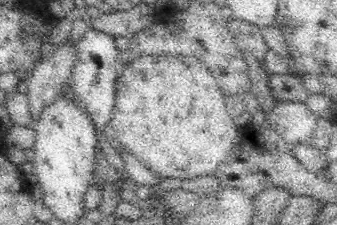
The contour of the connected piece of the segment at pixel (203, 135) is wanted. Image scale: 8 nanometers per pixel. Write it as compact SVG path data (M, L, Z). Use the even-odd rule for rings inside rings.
M137 56L117 76L110 130L113 137L118 138L122 144L123 150L130 151L149 171L160 178L189 181L212 176L237 142L239 129L234 124L234 117L245 111L241 99L224 99L222 95L222 88L210 68L192 56Z

